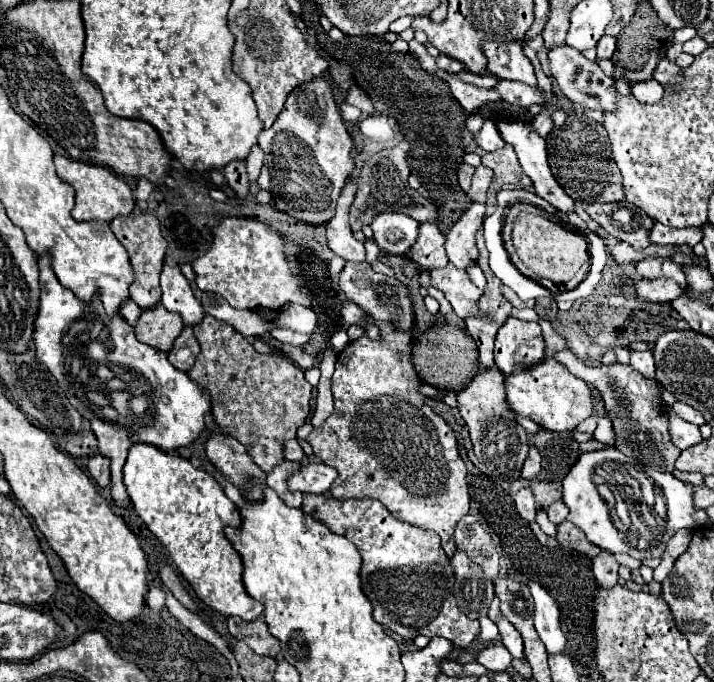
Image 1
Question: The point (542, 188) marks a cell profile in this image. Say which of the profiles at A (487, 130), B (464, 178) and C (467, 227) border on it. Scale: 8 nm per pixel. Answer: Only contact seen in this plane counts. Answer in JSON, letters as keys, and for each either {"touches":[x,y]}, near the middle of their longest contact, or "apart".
{"A":{"touches":[499,132]},"B":"apart","C":"apart"}

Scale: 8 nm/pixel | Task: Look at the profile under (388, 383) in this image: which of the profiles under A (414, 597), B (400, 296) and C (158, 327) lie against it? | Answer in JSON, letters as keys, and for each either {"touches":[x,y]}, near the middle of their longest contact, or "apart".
{"A":{"touches":[396,517]},"B":{"touches":[392,324]},"C":"apart"}

